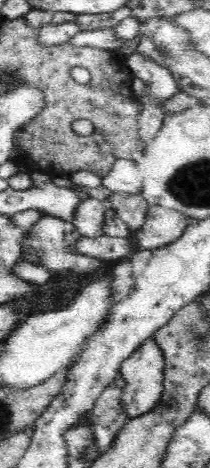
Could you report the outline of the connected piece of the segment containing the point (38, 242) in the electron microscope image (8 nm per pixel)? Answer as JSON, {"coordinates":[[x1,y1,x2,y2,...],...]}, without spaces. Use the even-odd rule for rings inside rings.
{"coordinates":[[44,216,26,233,23,249,29,247,33,253,39,253,43,257,43,265,50,270,51,274,65,274,65,271,81,274,93,272,105,266,105,260,70,253,74,242,77,242,81,237,79,230,69,220,55,216]]}

